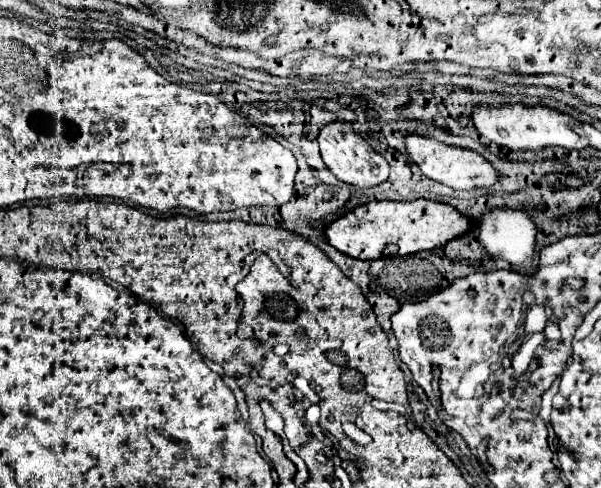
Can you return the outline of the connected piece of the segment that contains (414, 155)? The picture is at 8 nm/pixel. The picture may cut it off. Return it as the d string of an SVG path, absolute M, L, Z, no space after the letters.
M409 133L405 135L405 147L407 147L407 155L409 159L421 169L421 173L433 181L439 181L451 189L459 189L459 191L469 191L469 189L481 189L481 187L493 187L495 183L499 183L501 175L497 173L497 169L477 151L473 149L463 149L463 147L453 147L453 145L445 145L433 137L425 137L425 135L417 135L417 133Z

